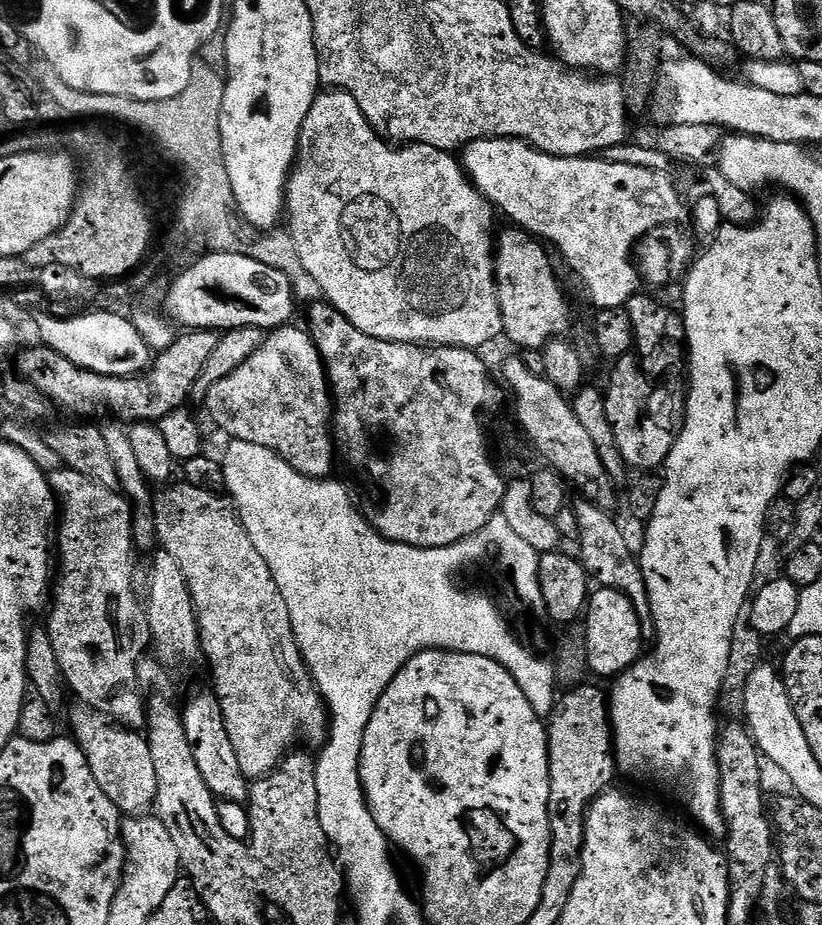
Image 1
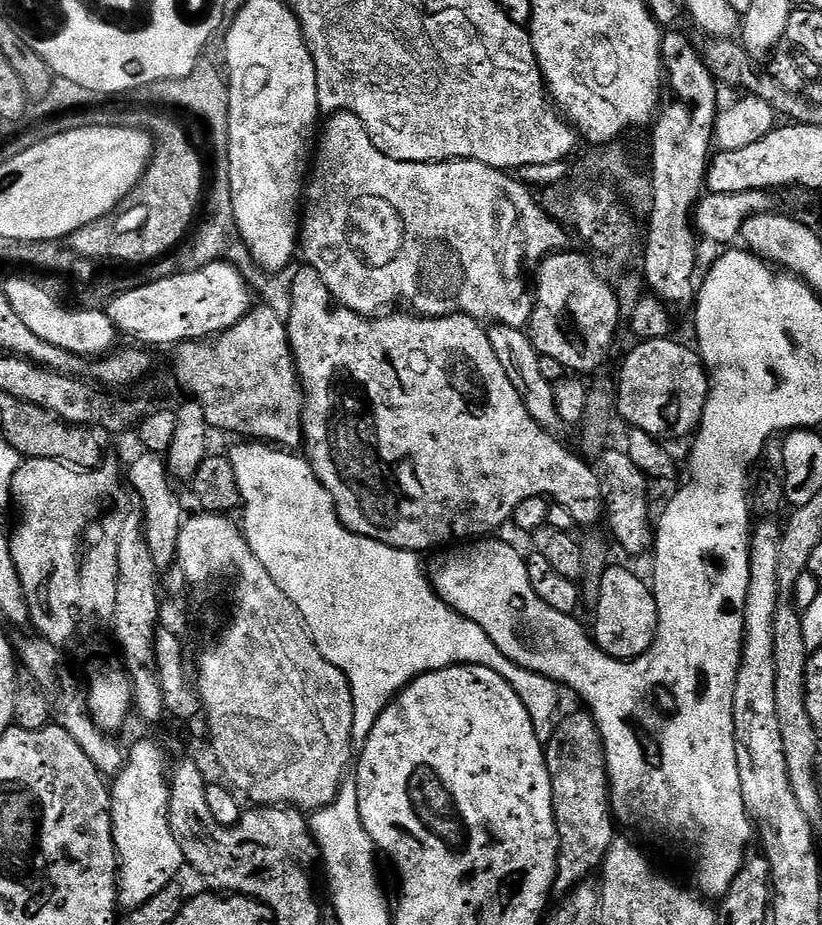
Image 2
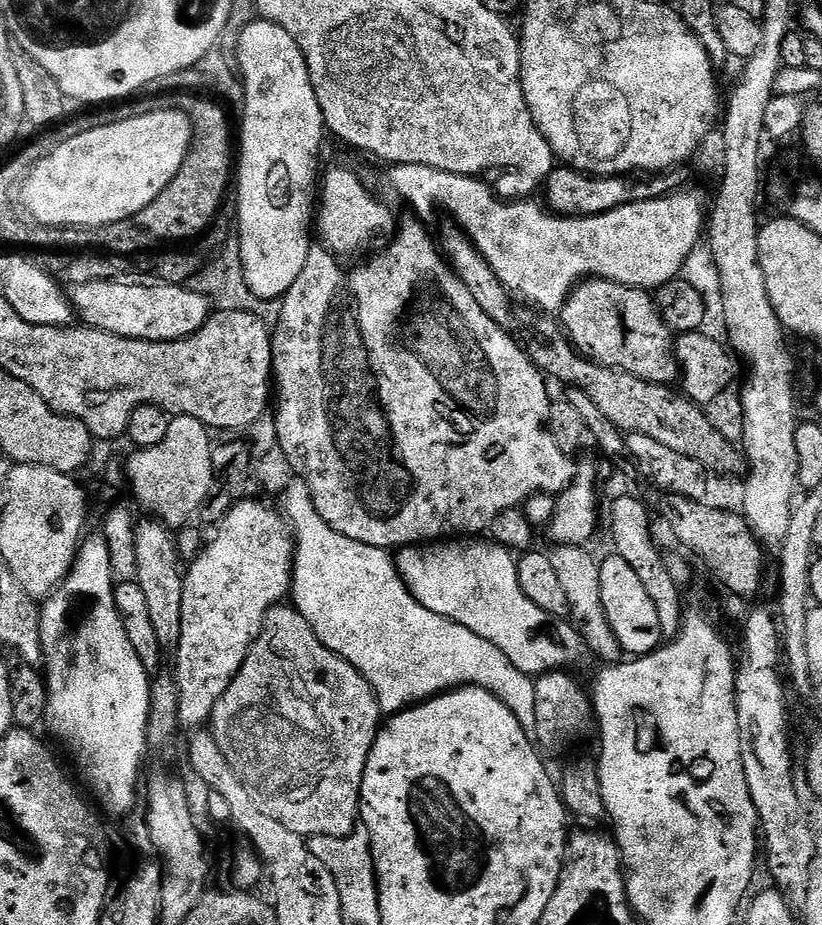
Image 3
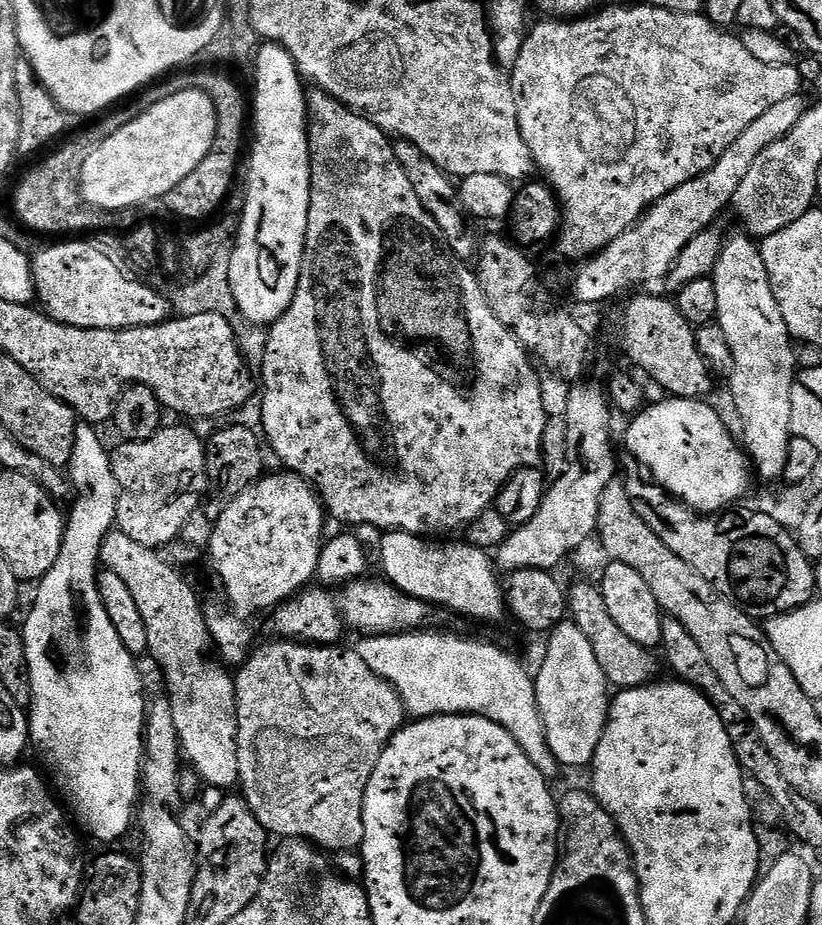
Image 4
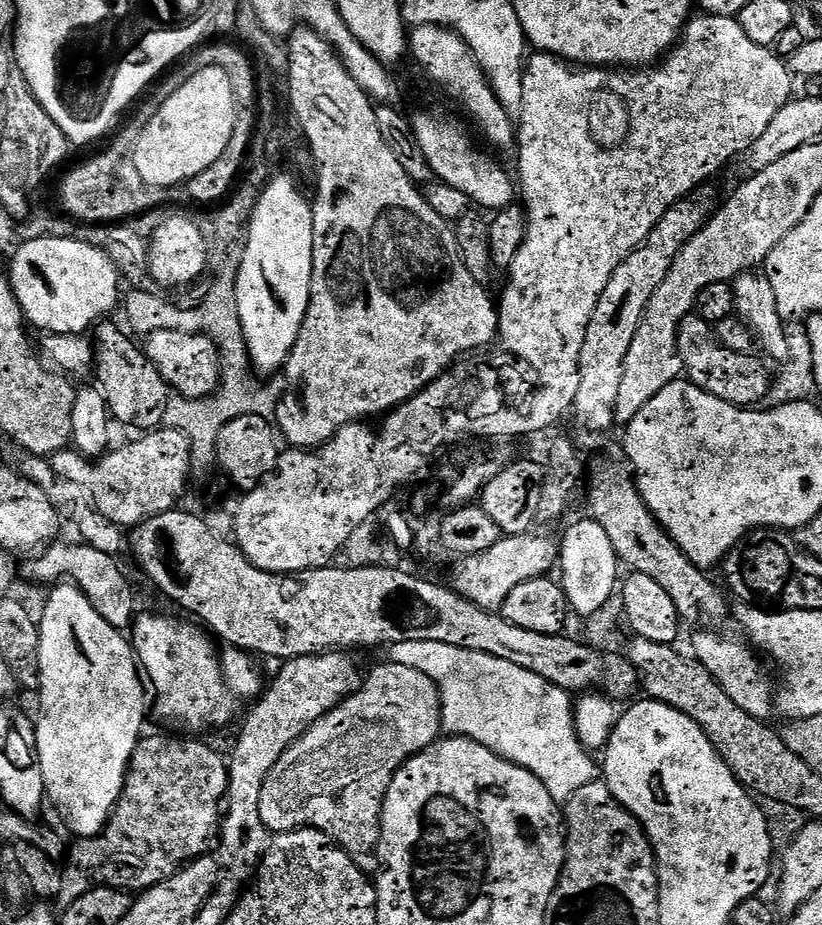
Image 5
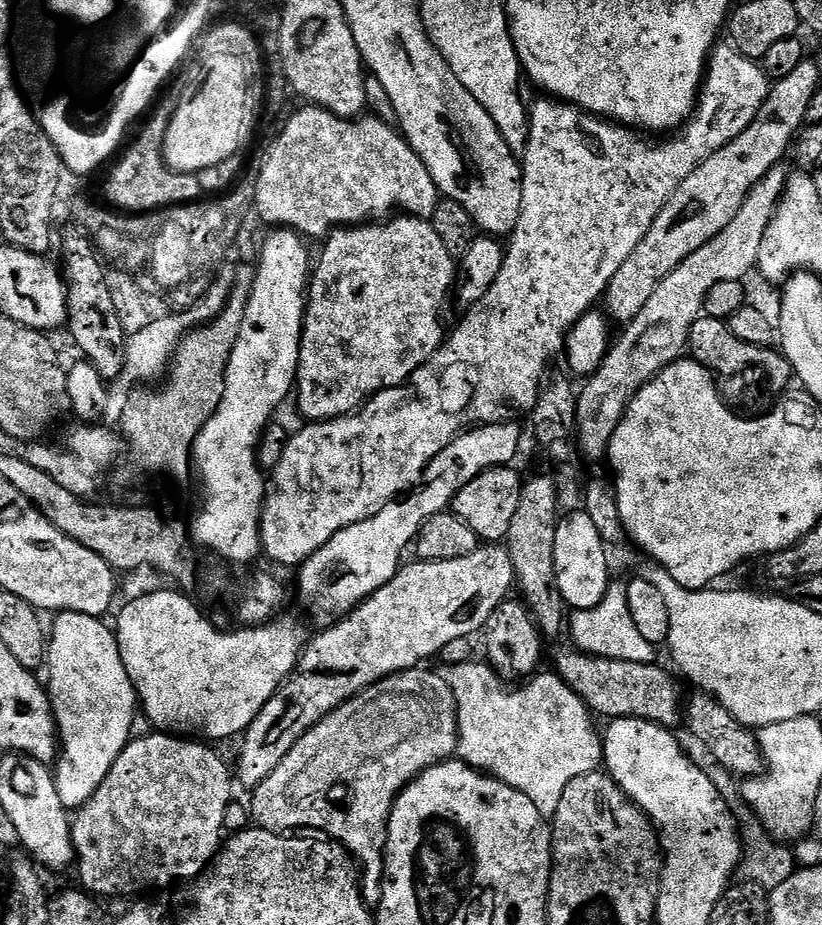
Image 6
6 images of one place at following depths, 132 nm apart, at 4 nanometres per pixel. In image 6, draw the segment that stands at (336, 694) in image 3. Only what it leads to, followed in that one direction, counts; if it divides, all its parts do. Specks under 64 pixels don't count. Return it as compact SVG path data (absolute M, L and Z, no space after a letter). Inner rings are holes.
M424 666L411 668L405 672L388 676L385 680L379 680L376 684L370 685L365 692L360 692L352 700L347 700L341 708L335 708L326 718L319 720L293 746L290 754L286 754L286 758L282 758L282 762L278 762L274 774L270 774L265 778L251 793L250 811L253 821L259 827L281 834L288 834L293 830L308 830L304 828L313 828L316 831L313 833L323 834L325 837L335 840L336 843L343 844L353 857L359 858L361 861L363 861L362 859L379 861L384 848L388 845L388 819L392 813L394 802L400 796L401 790L411 780L421 776L425 770L432 768L436 764L442 764L445 760L453 759L458 752L458 745L460 743L460 719L456 712L456 699L450 690L450 686L446 686L443 675L439 671L427 672L426 669L427 667Z

